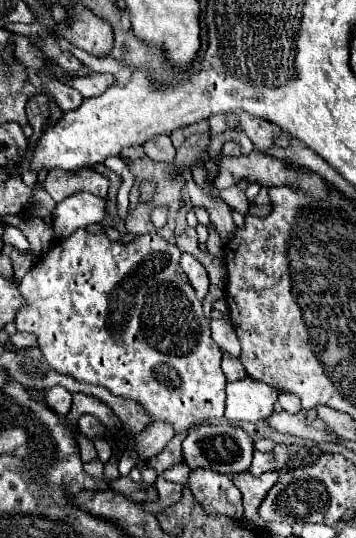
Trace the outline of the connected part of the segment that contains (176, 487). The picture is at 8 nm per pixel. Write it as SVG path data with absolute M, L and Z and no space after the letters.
M162 476L156 478L156 490L158 490L158 500L156 502L146 502L144 508L152 508L152 512L162 512L164 508L176 504L176 500L182 496L182 484L174 484L174 482L168 482L164 480Z

